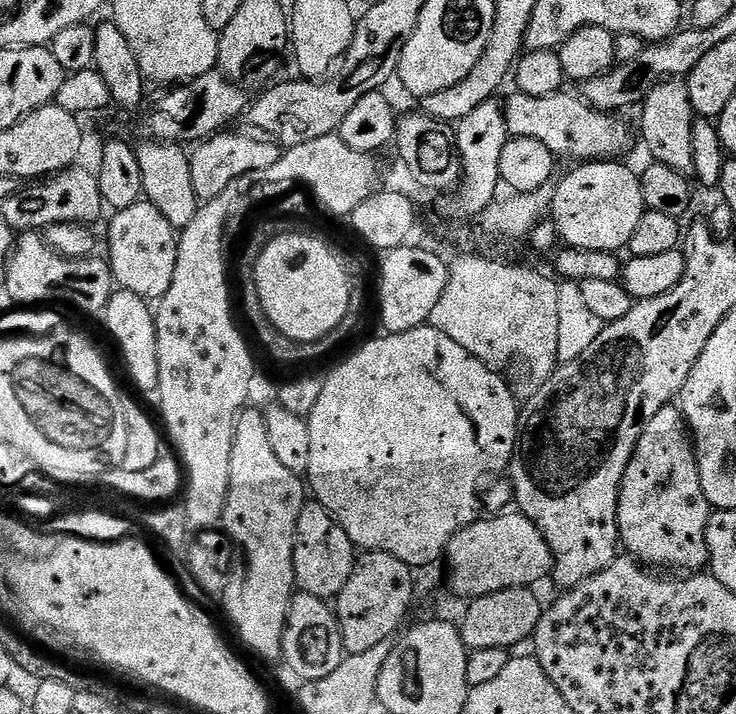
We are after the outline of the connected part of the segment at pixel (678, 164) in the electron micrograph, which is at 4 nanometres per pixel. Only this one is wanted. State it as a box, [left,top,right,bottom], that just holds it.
[640,79,697,177]

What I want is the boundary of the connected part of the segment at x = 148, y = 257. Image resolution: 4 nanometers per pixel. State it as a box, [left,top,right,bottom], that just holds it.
[106,202,178,302]

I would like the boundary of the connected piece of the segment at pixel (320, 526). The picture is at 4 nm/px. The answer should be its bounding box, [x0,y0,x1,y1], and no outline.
[294,503,358,601]

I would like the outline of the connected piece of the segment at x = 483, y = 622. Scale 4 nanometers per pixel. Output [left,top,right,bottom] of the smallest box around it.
[458,588,542,650]

